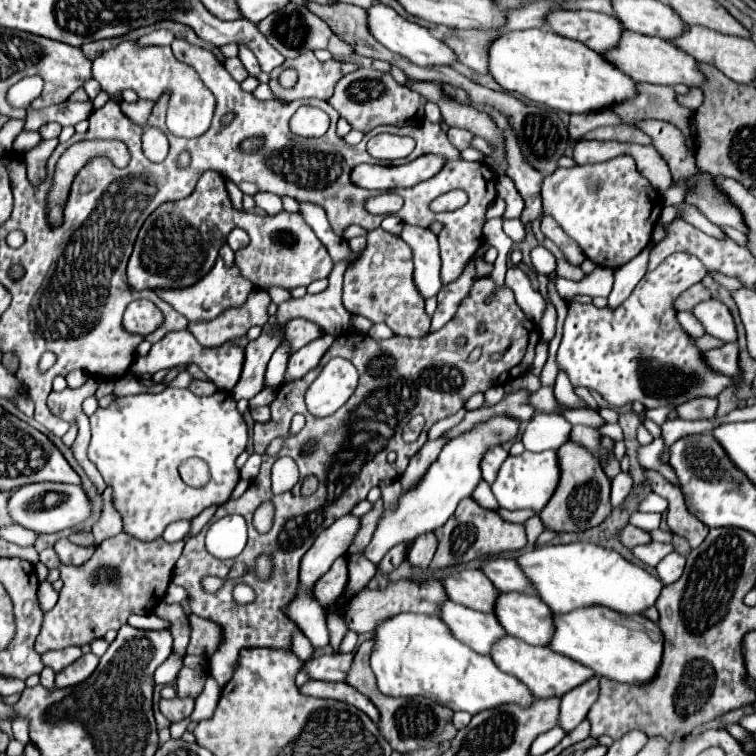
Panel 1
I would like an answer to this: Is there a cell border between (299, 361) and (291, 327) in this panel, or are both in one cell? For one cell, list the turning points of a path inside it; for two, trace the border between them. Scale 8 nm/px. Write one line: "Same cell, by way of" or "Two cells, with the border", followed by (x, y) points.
Two cells, with the border (291, 353), (298, 351), (312, 340), (325, 336), (325, 334)

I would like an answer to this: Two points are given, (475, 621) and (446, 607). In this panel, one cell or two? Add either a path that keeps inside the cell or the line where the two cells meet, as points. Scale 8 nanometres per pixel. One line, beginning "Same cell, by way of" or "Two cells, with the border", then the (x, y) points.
Same cell, by way of (461, 613)

